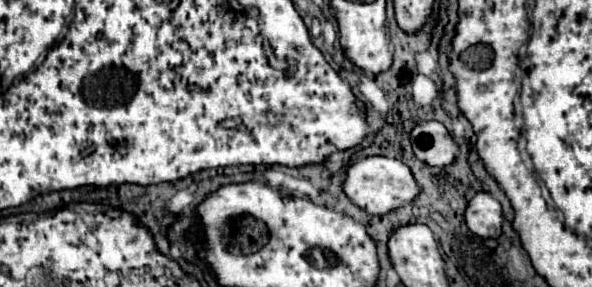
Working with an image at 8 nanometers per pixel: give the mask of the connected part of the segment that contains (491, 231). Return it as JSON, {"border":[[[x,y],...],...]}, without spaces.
{"border":[[[481,191],[469,201],[469,207],[465,211],[465,221],[469,229],[483,239],[499,237],[503,225],[501,203],[487,191]]]}

